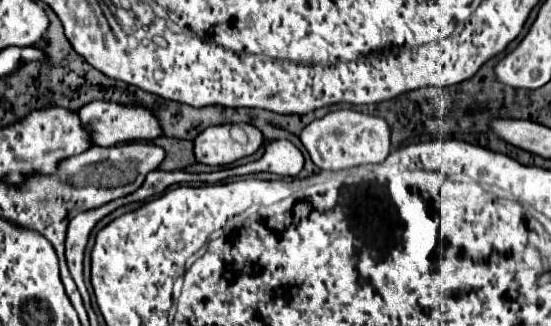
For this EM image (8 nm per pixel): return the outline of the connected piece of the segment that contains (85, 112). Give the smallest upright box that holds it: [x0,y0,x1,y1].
[78,102,162,146]

